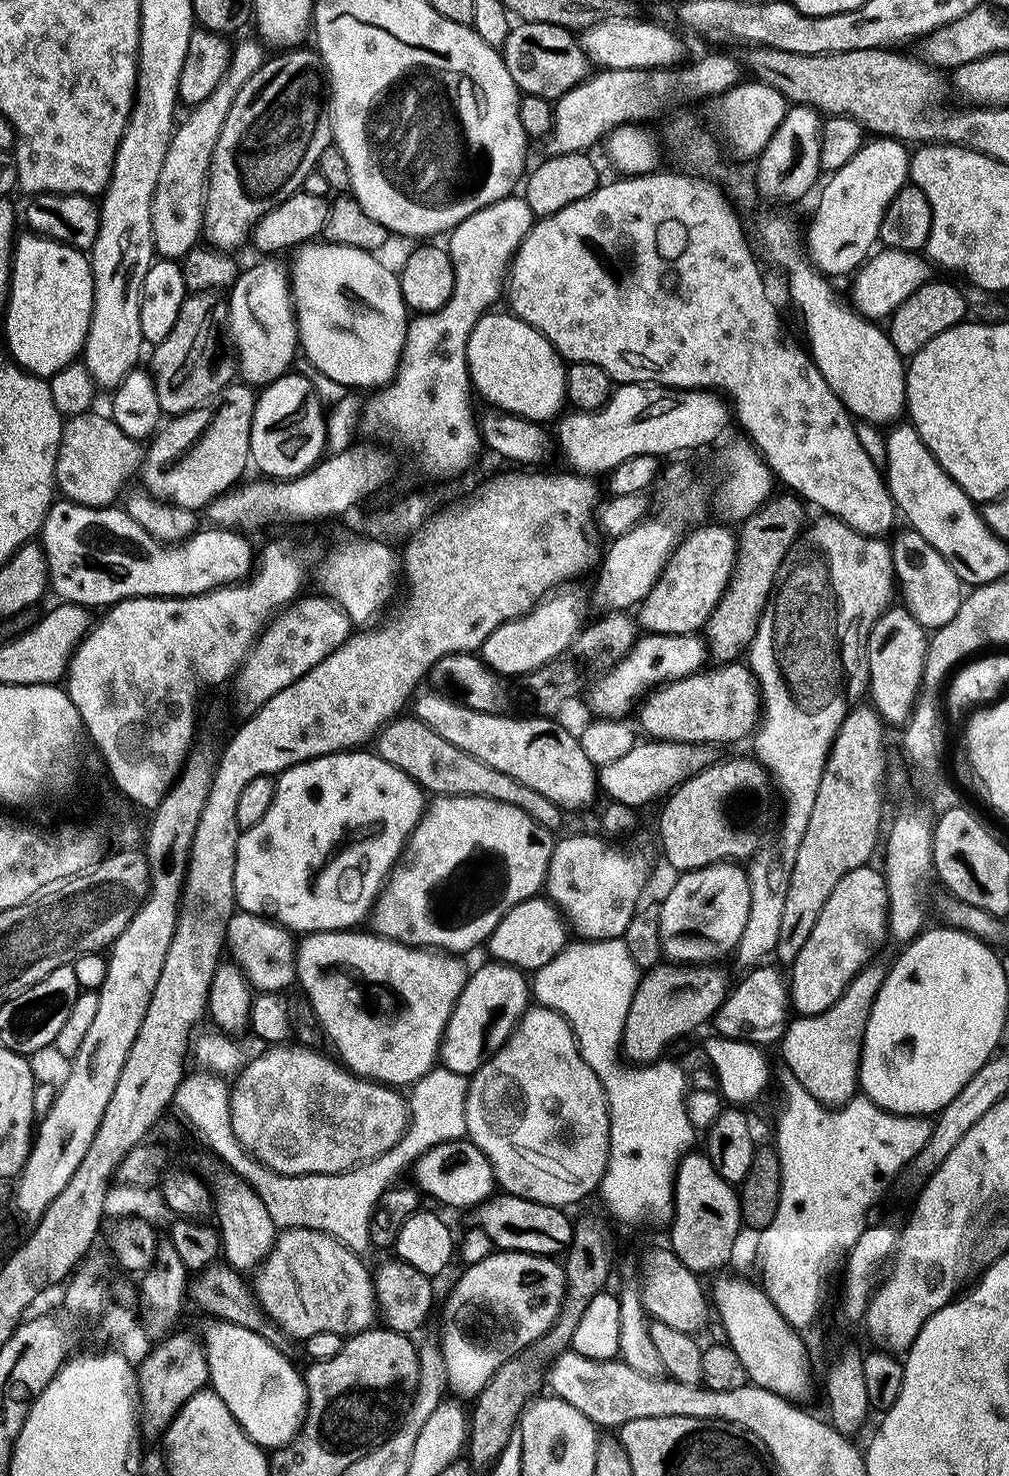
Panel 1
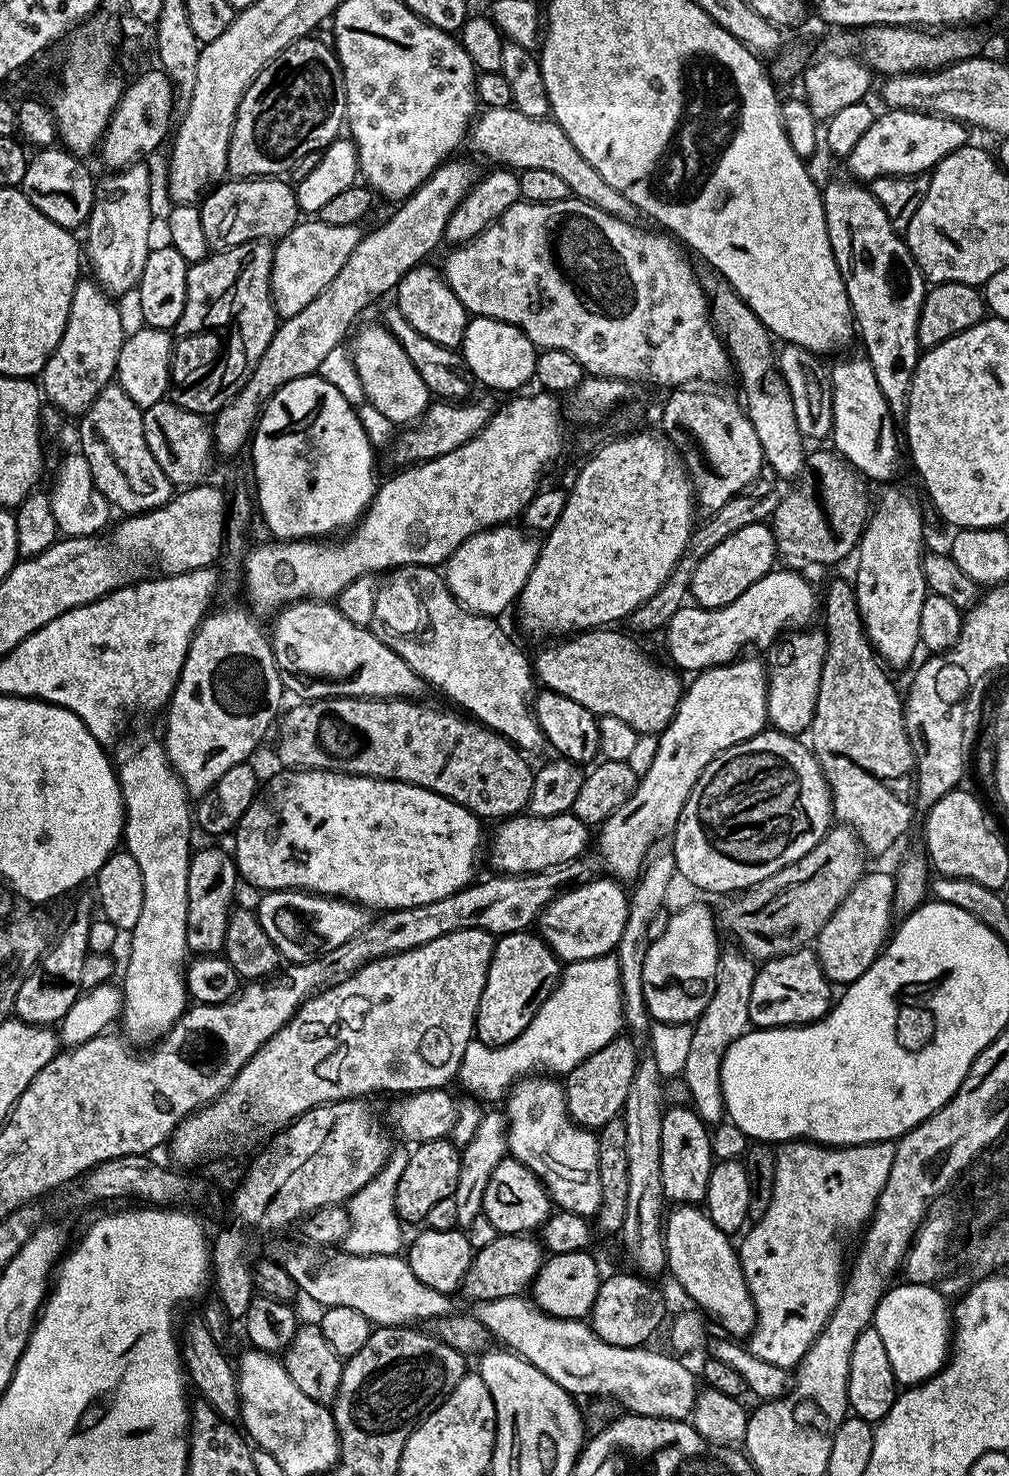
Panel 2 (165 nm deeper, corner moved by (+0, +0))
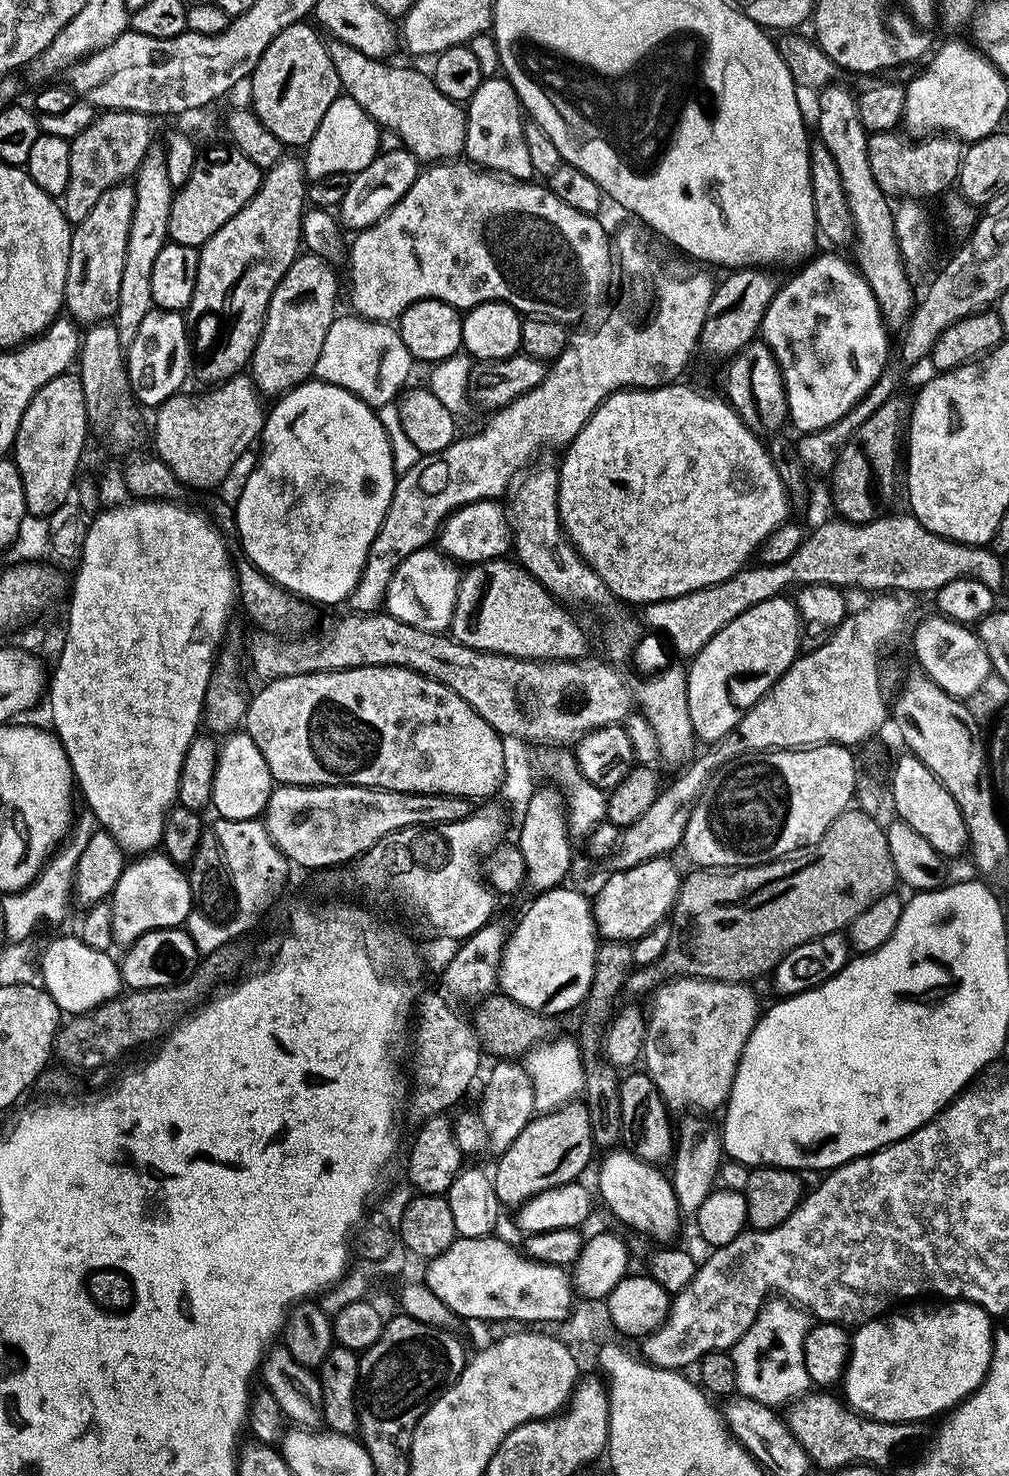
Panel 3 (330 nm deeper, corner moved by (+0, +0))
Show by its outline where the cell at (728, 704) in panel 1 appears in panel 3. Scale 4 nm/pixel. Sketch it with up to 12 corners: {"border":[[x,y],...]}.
{"border":[[508,558],[461,575],[450,635],[519,660],[580,660],[567,608]]}

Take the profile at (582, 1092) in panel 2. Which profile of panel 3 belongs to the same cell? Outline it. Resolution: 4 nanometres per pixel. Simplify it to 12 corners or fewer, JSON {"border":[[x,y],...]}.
{"border":[[588,1105],[537,1115],[492,1176],[505,1209],[581,1179]]}

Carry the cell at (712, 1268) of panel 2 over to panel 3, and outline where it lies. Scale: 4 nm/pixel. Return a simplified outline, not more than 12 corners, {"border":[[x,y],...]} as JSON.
{"border":[[635,1152],[600,1164],[600,1196],[624,1224],[672,1242],[672,1181]]}

